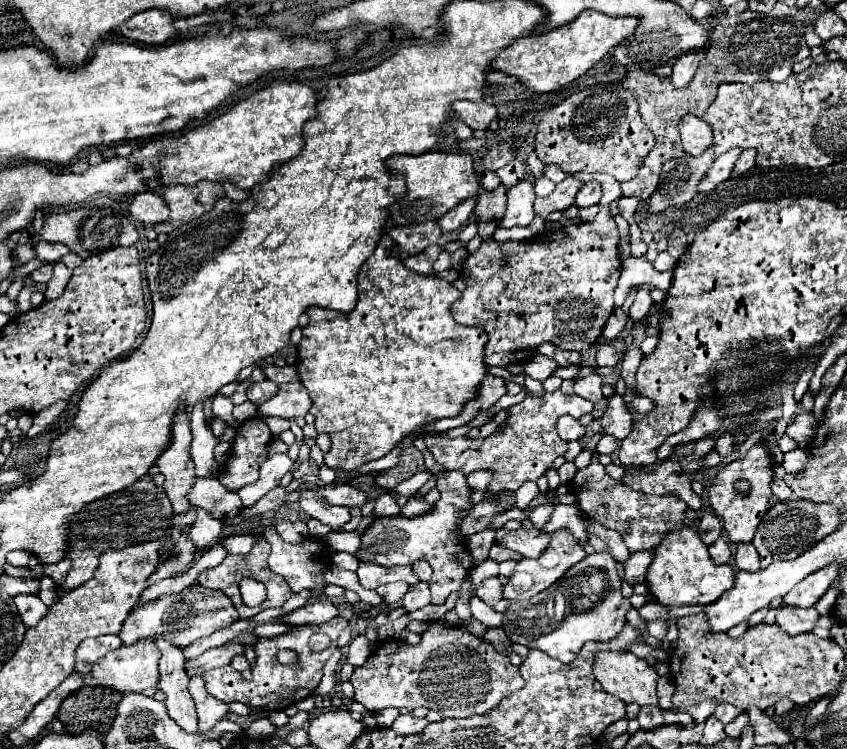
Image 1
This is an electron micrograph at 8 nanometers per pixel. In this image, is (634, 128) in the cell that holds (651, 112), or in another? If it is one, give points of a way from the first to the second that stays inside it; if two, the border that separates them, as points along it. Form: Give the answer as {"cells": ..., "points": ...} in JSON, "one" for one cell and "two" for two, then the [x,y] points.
{"cells":"two","points":[[621,81],[626,89],[634,92],[638,100],[642,121],[656,138],[656,146],[644,159],[636,177],[631,181],[621,184]]}

